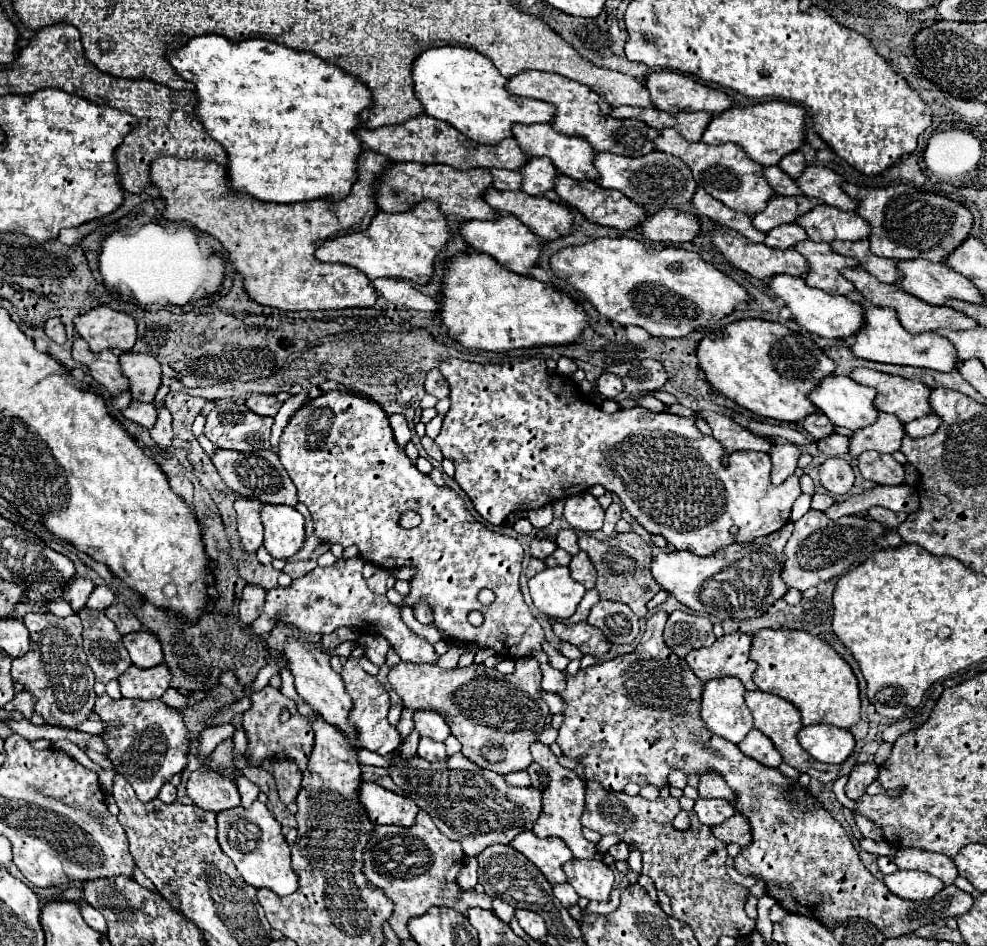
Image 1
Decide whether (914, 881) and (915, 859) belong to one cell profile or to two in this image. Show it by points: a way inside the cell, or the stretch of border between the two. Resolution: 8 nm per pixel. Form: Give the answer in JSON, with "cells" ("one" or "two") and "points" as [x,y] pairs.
{"cells":"two","points":[[899,869],[903,871],[926,872],[926,874],[931,874],[932,876],[935,876],[936,878],[942,880],[945,886]]}

